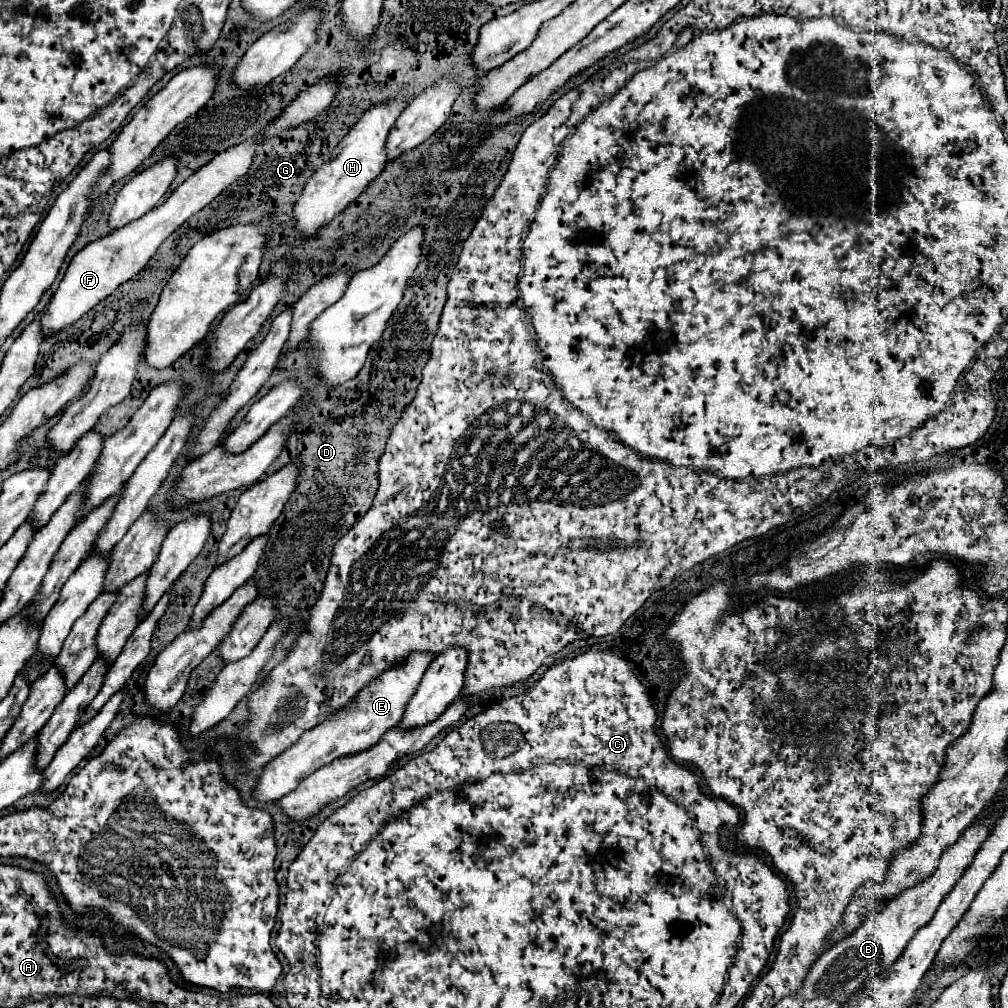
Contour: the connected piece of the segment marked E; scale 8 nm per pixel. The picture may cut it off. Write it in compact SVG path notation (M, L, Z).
M410 652L402 662L390 666L388 670L384 670L380 674L380 678L376 676L368 686L364 686L356 694L352 704L336 710L324 722L306 730L298 738L296 744L286 748L282 754L272 758L264 766L260 778L258 778L256 798L262 802L280 800L284 794L294 790L308 774L326 766L334 758L340 758L344 754L356 754L356 750L368 750L368 746L374 746L386 730L390 730L392 726L396 726L400 722L400 718L406 710L406 704L410 702L412 694L420 686L424 670L428 668L428 664L434 658L436 656L432 652Z

